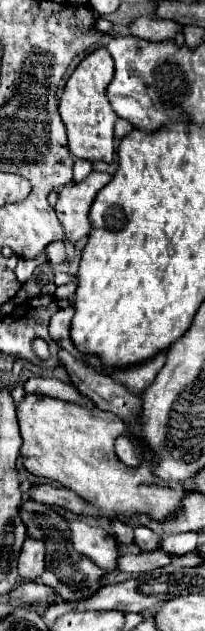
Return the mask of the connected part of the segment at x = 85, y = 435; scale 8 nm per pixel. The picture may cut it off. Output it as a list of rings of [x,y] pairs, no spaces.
[[[25,395],[17,405],[17,419],[23,437],[21,457],[31,475],[45,477],[79,493],[109,517],[145,513],[161,521],[179,511],[181,497],[185,495],[185,489],[179,483],[157,479],[151,473],[149,463],[139,469],[129,469],[117,459],[113,443],[127,431],[127,425],[115,413],[87,409],[45,395]]]

